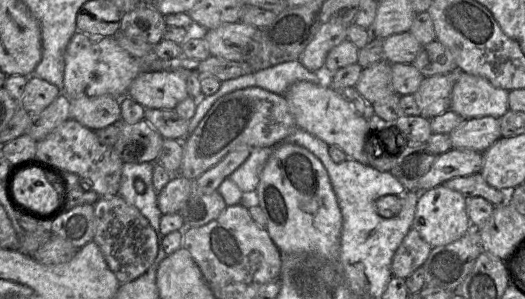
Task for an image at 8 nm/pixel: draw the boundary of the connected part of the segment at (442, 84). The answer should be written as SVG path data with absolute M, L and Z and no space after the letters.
M458 70L425 77L413 94L421 112L420 116L431 120L446 110L450 110L452 90L458 78Z

